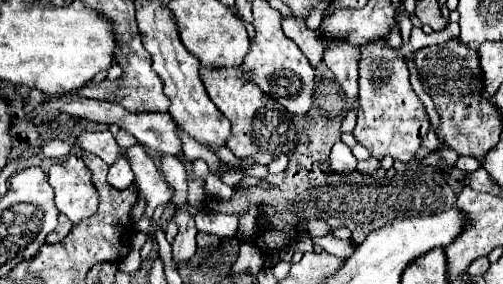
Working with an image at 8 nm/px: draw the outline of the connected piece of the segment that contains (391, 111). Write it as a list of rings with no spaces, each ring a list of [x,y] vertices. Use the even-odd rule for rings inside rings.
[[[378,40],[378,44],[366,44],[360,48],[360,106],[358,106],[358,122],[352,130],[358,144],[370,150],[372,158],[382,160],[390,156],[398,162],[410,162],[420,148],[422,138],[428,132],[430,120],[424,110],[424,104],[414,94],[406,60],[390,46],[386,40]]]

